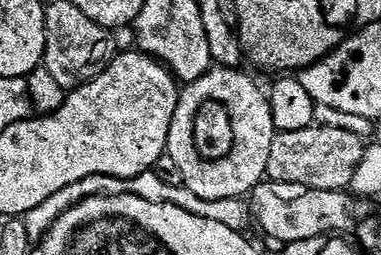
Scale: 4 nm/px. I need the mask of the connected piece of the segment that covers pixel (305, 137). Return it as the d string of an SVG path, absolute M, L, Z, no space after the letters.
M311 125L295 131L279 131L275 134L272 147L268 149L266 179L279 185L291 183L289 185L291 188L305 189L307 191L346 191L362 160L363 150L363 136L356 133L347 133L344 129Z

